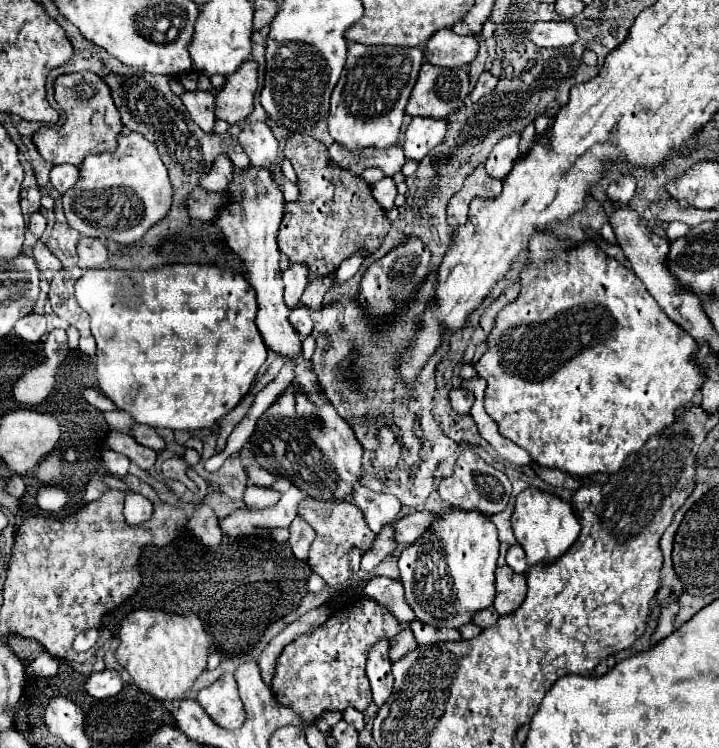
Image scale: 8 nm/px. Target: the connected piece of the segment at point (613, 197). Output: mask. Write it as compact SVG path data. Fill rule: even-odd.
M619 175L607 189L607 201L617 201L617 205L627 205L635 193L635 177L633 175Z

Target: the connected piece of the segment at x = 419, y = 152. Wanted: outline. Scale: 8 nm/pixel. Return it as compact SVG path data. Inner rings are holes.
M413 117L411 123L407 125L405 139L403 139L403 151L405 157L411 161L421 163L421 159L437 145L443 141L447 131L445 121L433 121L433 119L423 119L423 117Z

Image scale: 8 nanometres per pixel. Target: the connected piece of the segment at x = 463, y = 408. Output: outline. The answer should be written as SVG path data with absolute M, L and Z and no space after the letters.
M451 389L449 393L449 403L451 403L451 409L459 415L469 415L469 409L473 407L473 401L475 401L475 395L469 393L469 391L463 391L463 389Z

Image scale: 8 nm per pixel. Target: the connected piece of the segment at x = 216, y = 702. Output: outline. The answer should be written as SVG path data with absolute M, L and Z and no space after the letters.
M225 673L213 685L197 693L197 701L207 711L207 715L223 729L237 729L245 721L245 709L237 693L237 683L233 673Z

